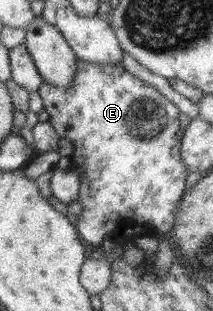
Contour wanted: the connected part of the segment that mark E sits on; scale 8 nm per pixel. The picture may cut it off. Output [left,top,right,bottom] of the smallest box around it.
[38,58,189,248]

